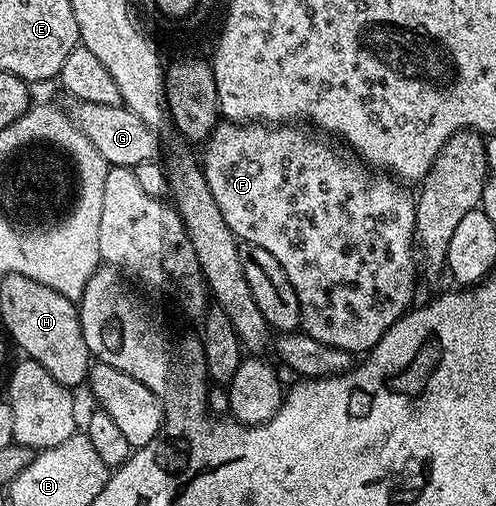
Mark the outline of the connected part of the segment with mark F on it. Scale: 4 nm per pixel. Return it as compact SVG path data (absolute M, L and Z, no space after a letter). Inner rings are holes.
M220 120L217 121L215 128L203 143L202 165L206 184L210 184L210 193L213 194L214 201L218 204L218 212L222 212L226 224L230 224L230 228L236 233L240 242L258 244L258 248L266 248L266 252L270 252L270 256L274 256L274 260L278 260L278 264L282 264L282 272L286 272L290 284L294 284L294 292L300 290L298 294L328 294L328 298L332 298L332 294L336 294L336 338L332 338L332 344L336 342L334 348L342 348L353 356L360 356L376 346L378 340L382 340L384 333L413 305L412 297L416 294L416 274L418 278L418 254L414 249L414 243L418 238L417 199L414 197L413 191L411 194L408 191L411 189L397 181L395 177L384 172L373 172L359 157L349 156L347 153L339 154L330 143L323 142L323 140L328 140L320 138L299 130L296 124L280 124L275 128L266 128L263 122L241 124Z

